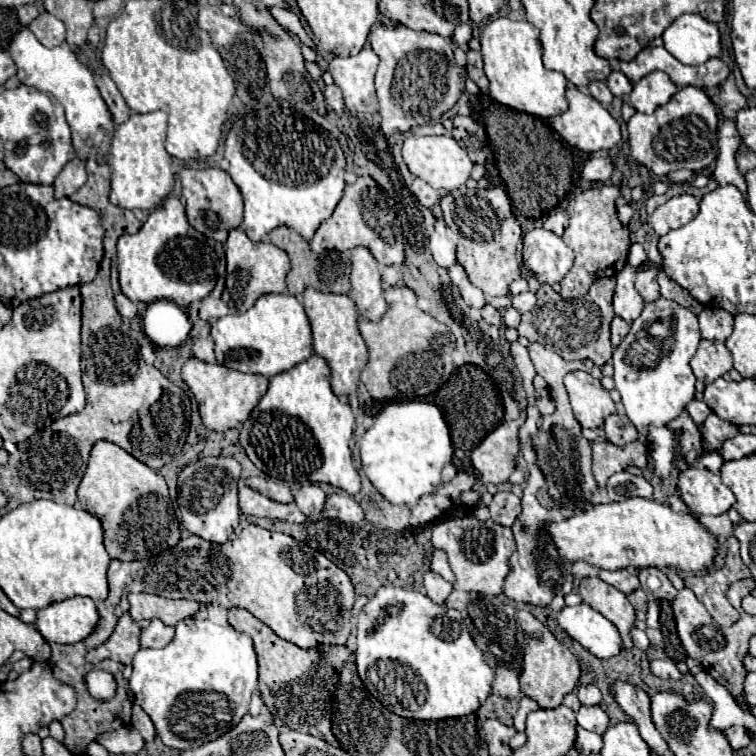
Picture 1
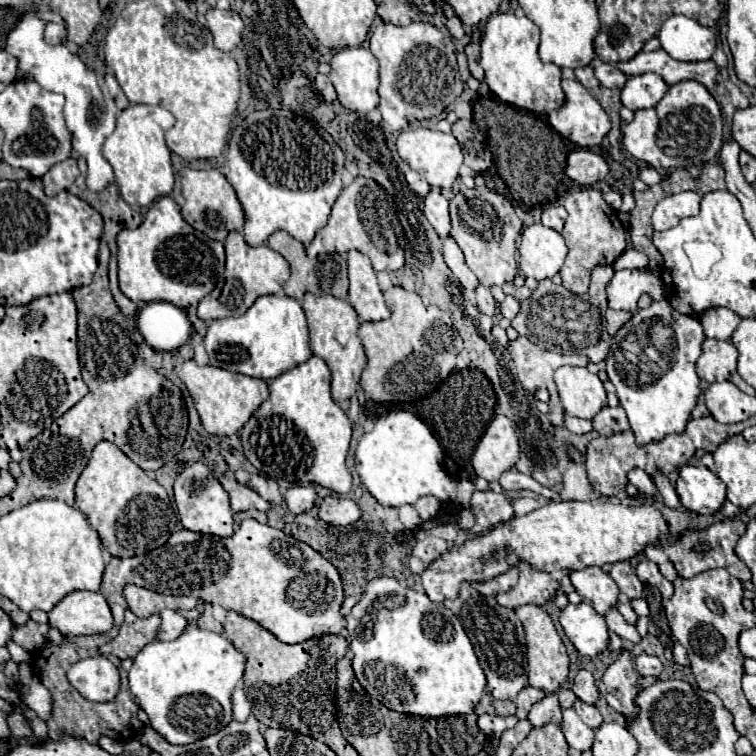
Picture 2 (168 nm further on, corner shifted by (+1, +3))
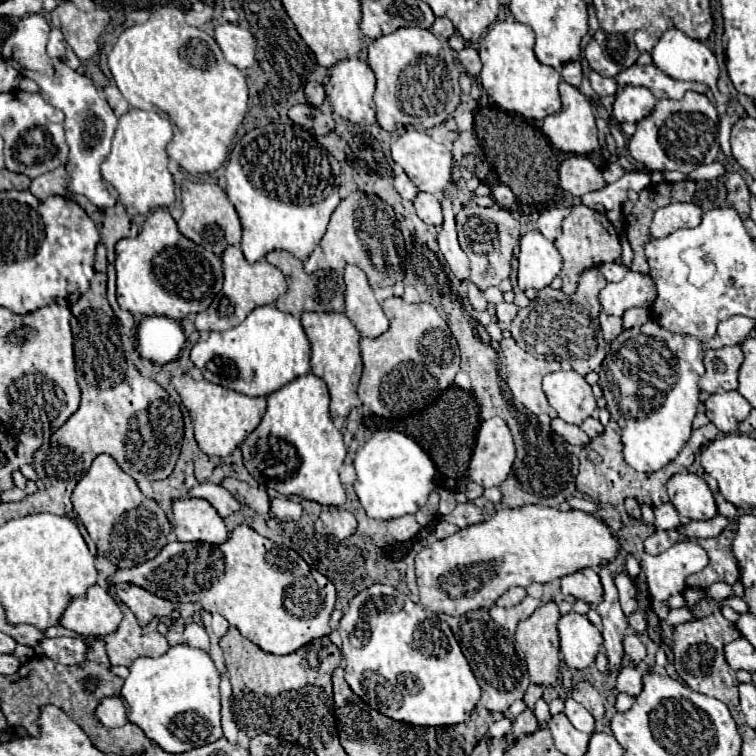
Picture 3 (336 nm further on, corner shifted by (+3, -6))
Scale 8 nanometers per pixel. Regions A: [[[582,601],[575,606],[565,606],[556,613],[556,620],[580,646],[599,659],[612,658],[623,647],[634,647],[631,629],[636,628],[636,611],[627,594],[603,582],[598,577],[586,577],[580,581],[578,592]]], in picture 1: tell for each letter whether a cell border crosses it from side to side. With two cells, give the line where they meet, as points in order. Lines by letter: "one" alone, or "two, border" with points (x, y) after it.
A: two, border (583, 602), (585, 601), (602, 613), (613, 624), (624, 646)

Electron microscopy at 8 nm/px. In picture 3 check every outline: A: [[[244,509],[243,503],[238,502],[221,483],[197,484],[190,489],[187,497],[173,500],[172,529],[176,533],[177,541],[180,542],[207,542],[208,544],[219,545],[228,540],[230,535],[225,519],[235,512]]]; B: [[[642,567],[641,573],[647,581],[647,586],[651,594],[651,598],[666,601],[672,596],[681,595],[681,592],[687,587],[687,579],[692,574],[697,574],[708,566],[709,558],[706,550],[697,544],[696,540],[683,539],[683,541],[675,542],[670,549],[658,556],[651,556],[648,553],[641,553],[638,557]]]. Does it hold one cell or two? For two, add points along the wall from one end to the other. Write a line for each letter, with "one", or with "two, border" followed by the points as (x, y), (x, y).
A: two, border (187, 497), (204, 498), (224, 519)
B: one

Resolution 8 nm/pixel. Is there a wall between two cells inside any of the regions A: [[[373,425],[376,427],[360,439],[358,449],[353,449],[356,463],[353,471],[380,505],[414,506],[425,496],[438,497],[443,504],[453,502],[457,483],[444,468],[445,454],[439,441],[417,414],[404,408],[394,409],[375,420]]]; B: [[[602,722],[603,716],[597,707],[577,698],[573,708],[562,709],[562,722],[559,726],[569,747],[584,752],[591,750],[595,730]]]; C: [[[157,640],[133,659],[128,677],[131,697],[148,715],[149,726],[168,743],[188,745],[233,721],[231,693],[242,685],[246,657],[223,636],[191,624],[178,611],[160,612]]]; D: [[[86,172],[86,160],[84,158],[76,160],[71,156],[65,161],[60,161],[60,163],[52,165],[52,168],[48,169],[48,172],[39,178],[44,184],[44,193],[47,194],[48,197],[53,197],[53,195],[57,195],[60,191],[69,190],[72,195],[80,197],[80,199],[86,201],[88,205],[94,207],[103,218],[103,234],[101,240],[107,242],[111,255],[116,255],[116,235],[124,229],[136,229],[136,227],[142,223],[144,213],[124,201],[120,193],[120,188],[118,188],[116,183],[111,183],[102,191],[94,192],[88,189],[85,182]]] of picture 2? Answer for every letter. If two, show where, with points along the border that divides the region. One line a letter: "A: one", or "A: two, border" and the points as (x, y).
A: one
B: two, border (573, 708), (579, 718), (594, 730)
C: two, border (191, 624), (176, 638), (157, 640)
D: two, border (77, 160), (79, 172), (69, 190)

